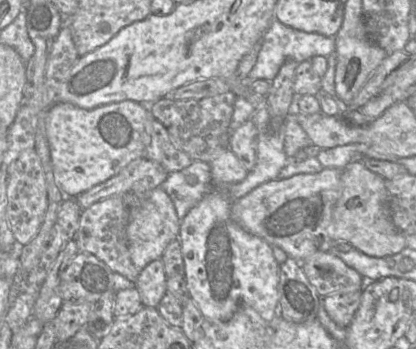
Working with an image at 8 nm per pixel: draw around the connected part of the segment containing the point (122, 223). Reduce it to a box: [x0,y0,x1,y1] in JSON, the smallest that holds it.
[74,196,140,284]

